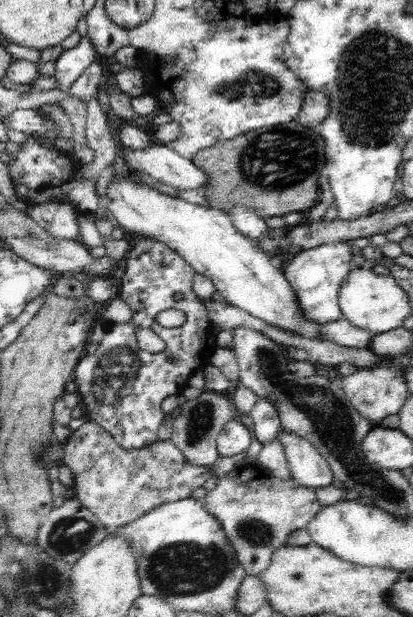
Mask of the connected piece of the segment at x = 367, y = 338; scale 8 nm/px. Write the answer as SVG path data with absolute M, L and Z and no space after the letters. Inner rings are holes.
M345 318L321 324L319 334L323 340L329 340L339 346L349 348L366 348L371 342L372 336L363 329L353 326Z

